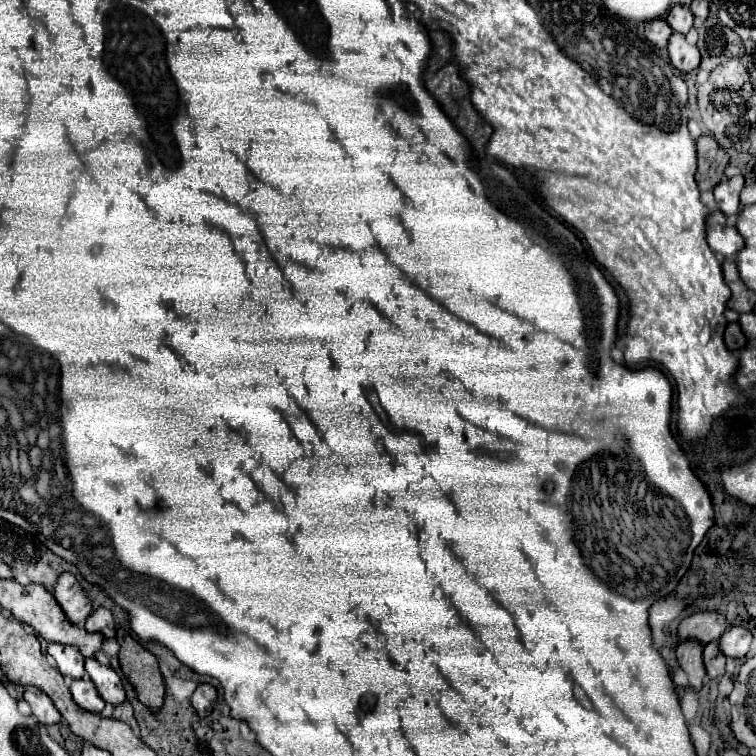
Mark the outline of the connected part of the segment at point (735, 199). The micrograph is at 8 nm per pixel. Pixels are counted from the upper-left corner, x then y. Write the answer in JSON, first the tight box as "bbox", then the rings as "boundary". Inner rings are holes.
{"bbox":[714,176,744,216],"boundary":[[[736,176],[736,178],[728,178],[722,180],[716,188],[714,188],[714,198],[716,198],[716,206],[726,214],[726,216],[736,216],[740,210],[740,190],[744,186],[744,178]]]}

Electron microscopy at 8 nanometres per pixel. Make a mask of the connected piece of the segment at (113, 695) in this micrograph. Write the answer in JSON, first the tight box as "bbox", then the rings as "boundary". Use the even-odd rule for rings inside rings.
{"bbox":[86,658,126,706],"boundary":[[[86,658],[86,674],[90,676],[98,694],[106,702],[110,702],[114,706],[126,702],[126,692],[124,692],[122,680],[110,666],[102,666],[94,658]]]}

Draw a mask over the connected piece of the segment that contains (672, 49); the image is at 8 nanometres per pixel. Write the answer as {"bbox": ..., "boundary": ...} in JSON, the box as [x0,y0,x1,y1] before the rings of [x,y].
{"bbox":[668,32,700,72],"boundary":[[[674,32],[670,36],[668,54],[670,54],[670,62],[678,70],[682,70],[682,72],[690,72],[690,70],[698,68],[698,64],[700,64],[700,52],[698,52],[698,48],[688,44],[684,34],[678,34],[678,32]]]}

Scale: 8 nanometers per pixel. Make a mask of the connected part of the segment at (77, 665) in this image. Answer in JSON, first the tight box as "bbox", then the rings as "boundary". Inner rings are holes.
{"bbox":[46,642,84,678],"boundary":[[[50,642],[46,652],[56,660],[56,666],[64,676],[84,678],[84,658],[80,660],[80,652],[74,650],[74,646],[62,646],[62,644]]]}

